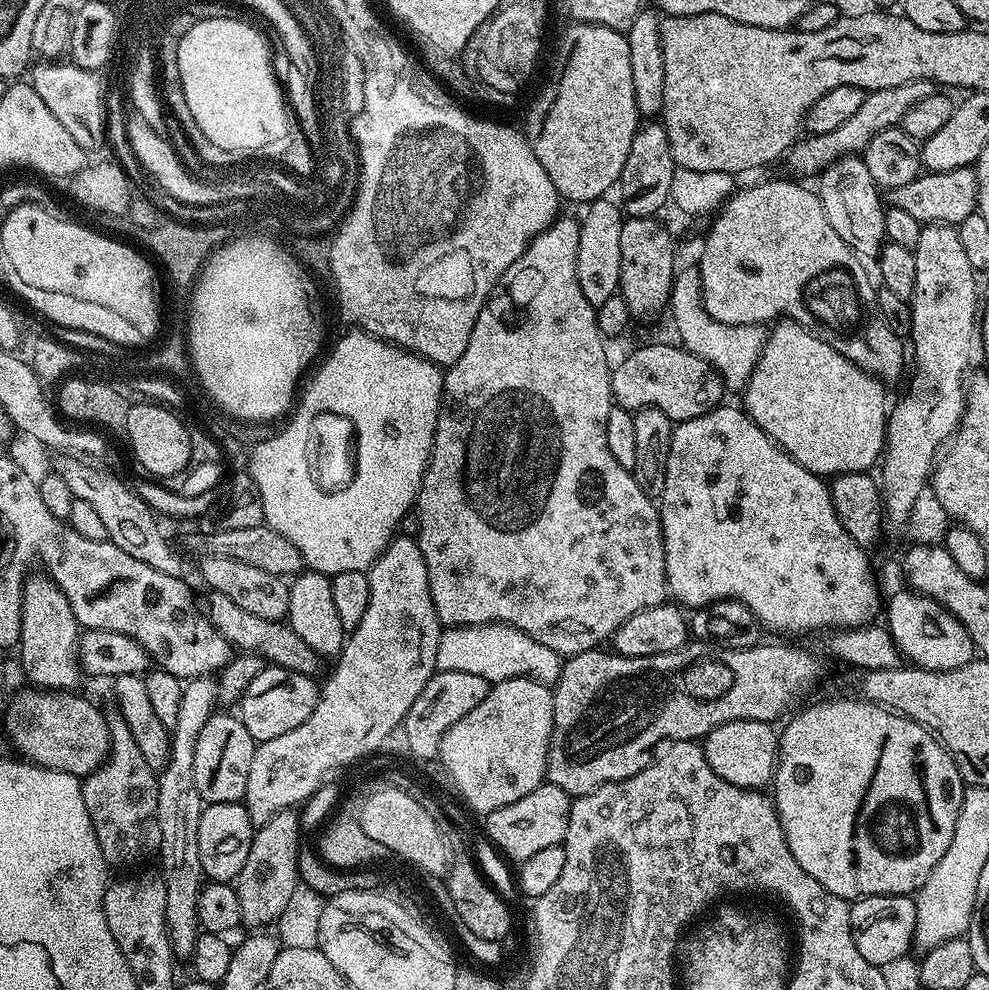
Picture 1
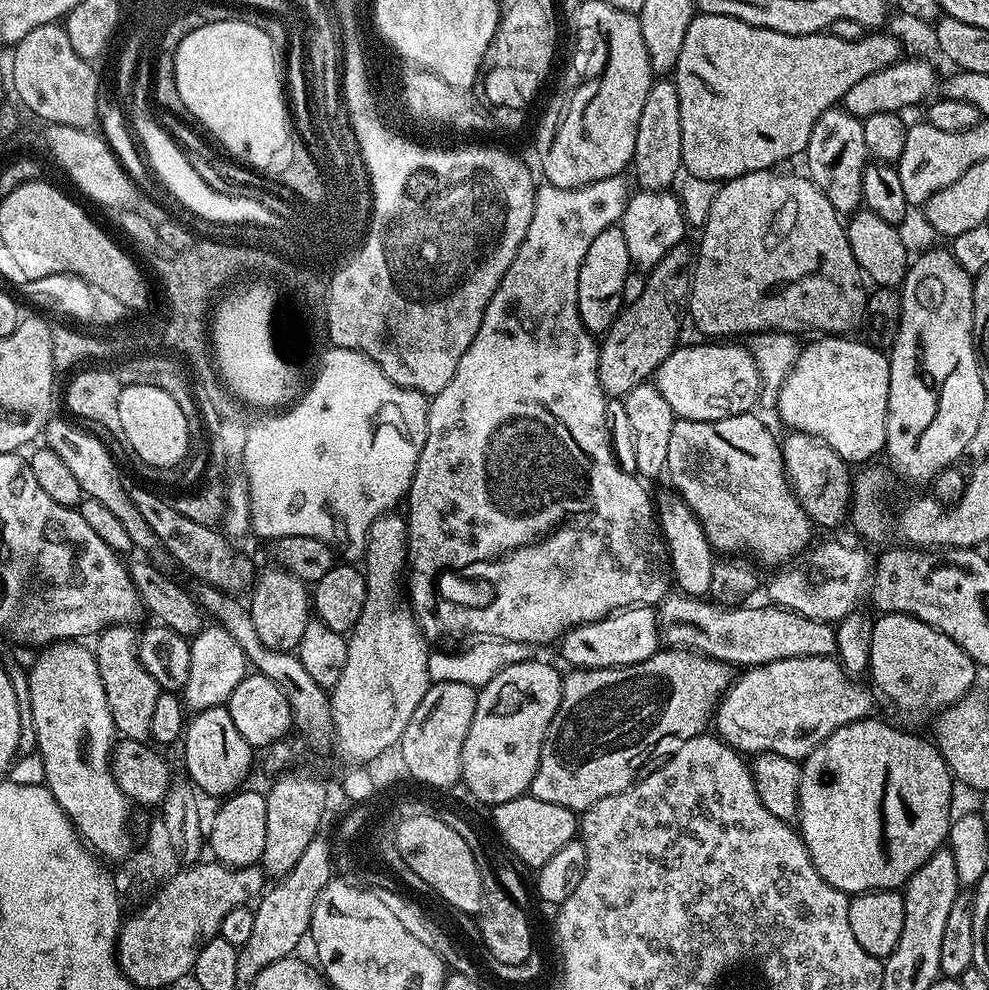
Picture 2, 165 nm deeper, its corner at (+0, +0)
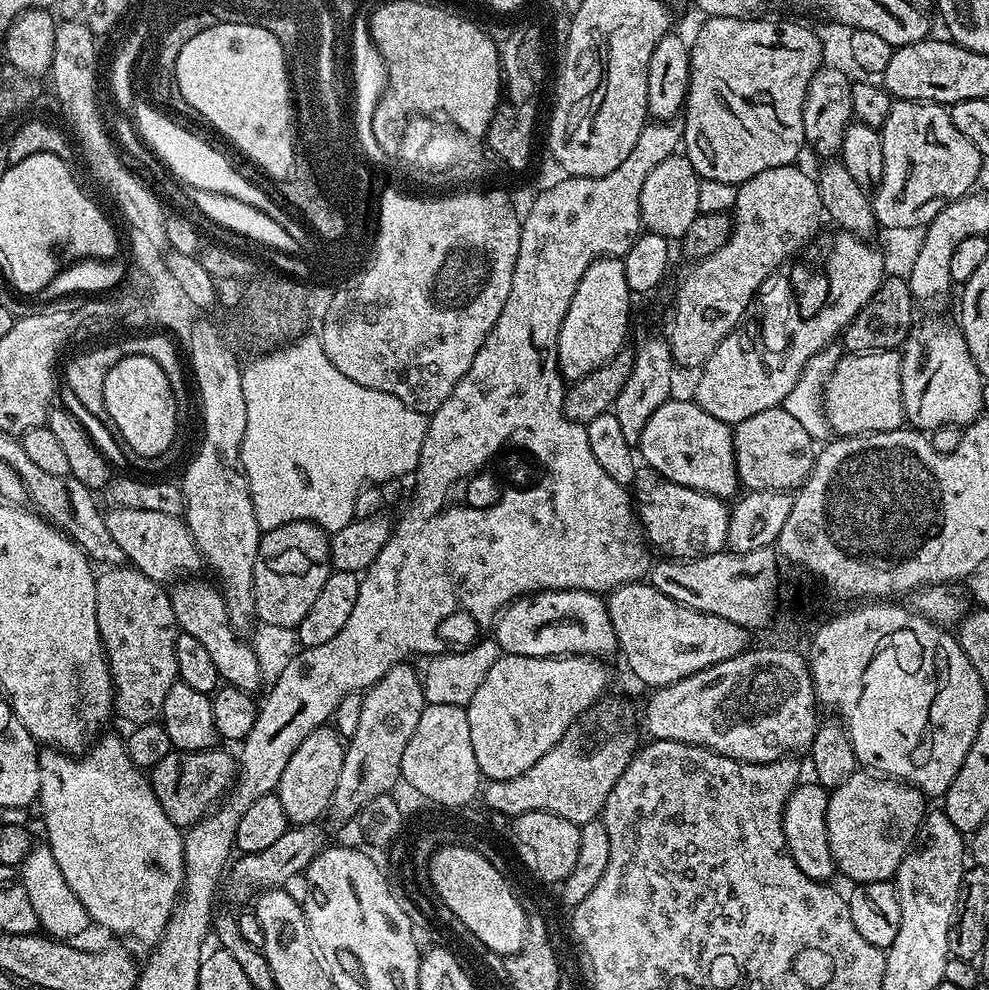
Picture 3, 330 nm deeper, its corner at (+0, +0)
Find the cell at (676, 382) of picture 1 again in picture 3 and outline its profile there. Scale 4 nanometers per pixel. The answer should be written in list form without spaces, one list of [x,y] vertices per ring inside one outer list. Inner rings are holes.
[[[840,234],[836,244],[834,240],[837,256],[850,256],[850,268],[846,268],[843,274],[836,273],[836,290],[827,303],[822,318],[803,324],[801,336],[786,354],[774,358],[759,352],[755,349],[755,344],[737,328],[726,334],[726,338],[718,342],[714,354],[710,354],[710,358],[702,365],[699,373],[701,376],[696,380],[695,403],[729,426],[740,424],[746,418],[754,418],[754,414],[762,414],[762,410],[781,407],[786,394],[794,390],[794,384],[798,382],[808,359],[833,343],[858,314],[858,310],[862,310],[862,306],[866,306],[866,302],[870,302],[870,298],[874,298],[874,294],[882,286],[886,275],[884,252],[879,247],[871,248],[870,244],[867,239],[860,239],[853,234]]]

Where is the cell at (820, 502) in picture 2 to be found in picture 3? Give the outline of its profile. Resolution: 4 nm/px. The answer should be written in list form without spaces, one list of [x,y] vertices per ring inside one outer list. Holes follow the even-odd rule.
[[[783,406],[762,410],[754,418],[735,425],[732,441],[736,477],[745,489],[754,492],[788,492],[799,489],[816,464],[817,445],[806,429]]]

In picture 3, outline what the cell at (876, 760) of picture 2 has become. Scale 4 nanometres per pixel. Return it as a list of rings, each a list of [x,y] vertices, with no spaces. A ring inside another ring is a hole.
[[[857,770],[836,788],[831,789],[826,810],[826,830],[830,838],[830,854],[834,854],[837,873],[849,876],[856,884],[892,880],[902,858],[916,840],[916,832],[926,815],[926,797],[919,788],[868,770]]]

